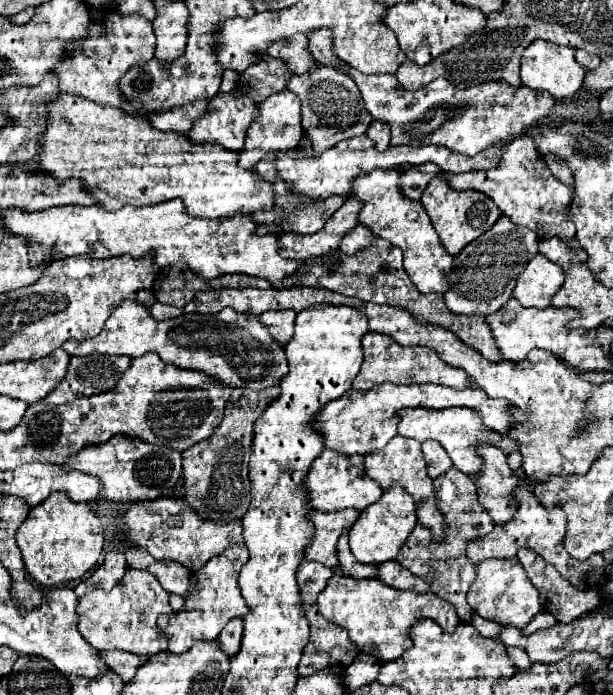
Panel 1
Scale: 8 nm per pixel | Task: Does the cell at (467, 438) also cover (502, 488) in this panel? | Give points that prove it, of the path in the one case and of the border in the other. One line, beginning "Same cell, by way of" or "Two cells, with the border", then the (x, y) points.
Two cells, with the border (474, 477), (478, 474), (483, 463), (478, 453), (475, 452), (475, 446), (479, 442), (493, 442), (494, 445), (500, 447), (507, 454)

